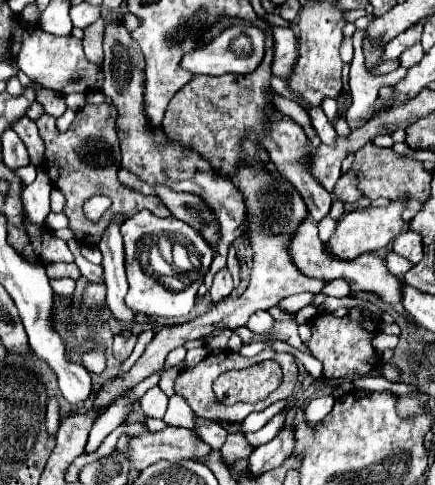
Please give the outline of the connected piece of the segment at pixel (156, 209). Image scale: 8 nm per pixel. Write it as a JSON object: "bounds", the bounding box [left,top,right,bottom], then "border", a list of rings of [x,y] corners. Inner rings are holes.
{"bounds":[36,103,172,245],"border":[[[100,103],[100,105],[86,105],[76,113],[76,119],[72,121],[70,129],[66,133],[56,131],[56,117],[42,115],[36,125],[40,129],[40,135],[46,143],[46,161],[44,167],[50,173],[56,189],[60,189],[66,195],[66,209],[64,213],[70,219],[70,229],[74,231],[76,239],[80,243],[98,245],[100,237],[108,229],[108,225],[116,217],[130,219],[134,213],[148,209],[156,217],[172,217],[170,209],[154,195],[142,195],[142,193],[110,193],[116,183],[116,177],[112,173],[112,161],[120,161],[120,141],[118,141],[118,129],[116,129],[118,109],[112,103]],[[92,195],[106,195],[112,199],[112,207],[106,211],[106,215],[92,223],[82,213],[82,203]]]}

